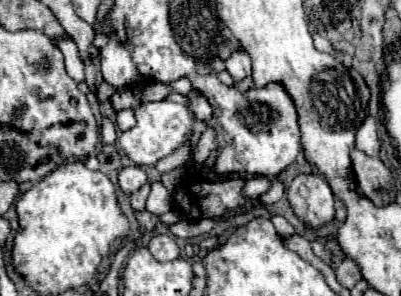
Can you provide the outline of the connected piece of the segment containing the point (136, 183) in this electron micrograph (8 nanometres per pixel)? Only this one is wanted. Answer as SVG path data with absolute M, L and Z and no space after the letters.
M124 166L118 172L118 184L124 194L136 192L146 182L146 172L140 166Z

